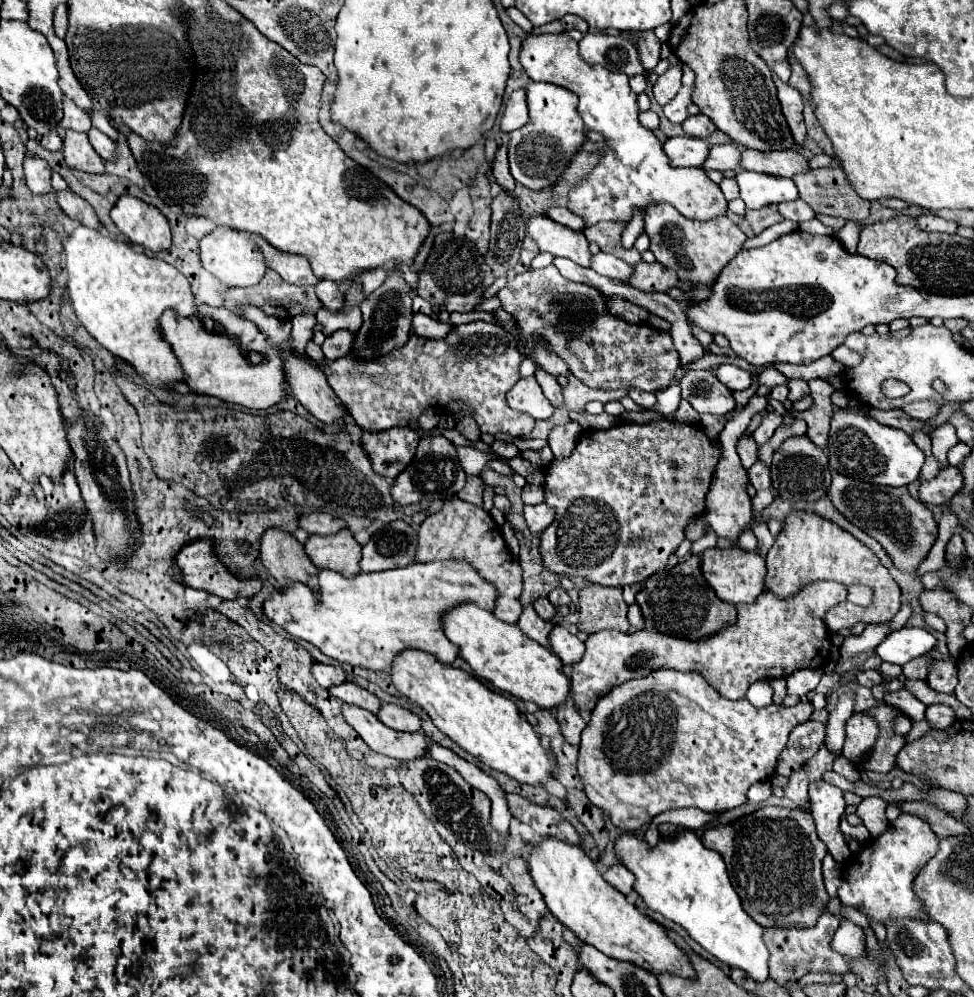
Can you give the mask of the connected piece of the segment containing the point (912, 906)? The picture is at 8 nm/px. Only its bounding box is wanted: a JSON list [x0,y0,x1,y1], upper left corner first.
[837,814,937,925]

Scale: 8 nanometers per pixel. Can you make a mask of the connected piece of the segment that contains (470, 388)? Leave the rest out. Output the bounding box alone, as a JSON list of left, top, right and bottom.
[305,320,535,436]

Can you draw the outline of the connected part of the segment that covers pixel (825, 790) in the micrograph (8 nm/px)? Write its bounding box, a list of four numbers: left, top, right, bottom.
[809,780,851,864]

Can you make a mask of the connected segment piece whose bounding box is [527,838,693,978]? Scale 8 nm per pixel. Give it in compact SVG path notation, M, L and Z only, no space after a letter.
M543 838L539 844L531 844L527 868L549 912L575 932L581 942L595 946L611 958L631 960L649 972L665 970L685 978L693 976L689 960L685 960L683 952L669 940L665 930L629 904L627 898L599 874L595 862L581 846L557 838Z

